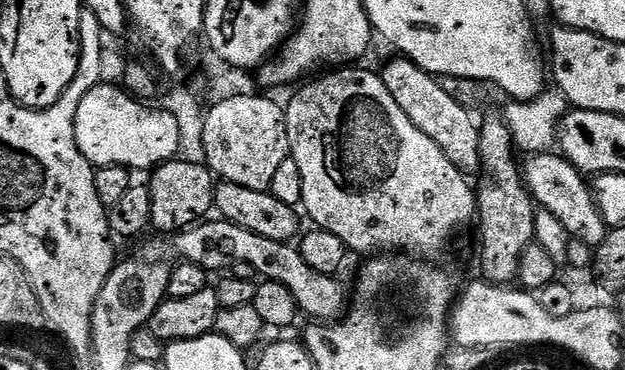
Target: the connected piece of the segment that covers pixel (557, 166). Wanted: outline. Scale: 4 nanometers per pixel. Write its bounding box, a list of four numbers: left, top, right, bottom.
[520,152,608,248]

